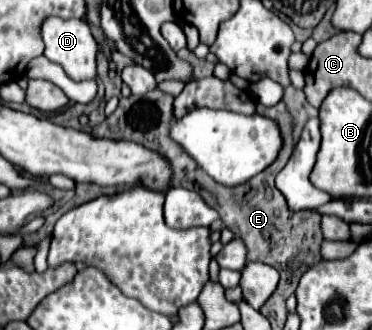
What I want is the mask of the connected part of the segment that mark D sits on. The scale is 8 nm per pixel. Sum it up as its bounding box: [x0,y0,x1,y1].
[42,17,98,81]

